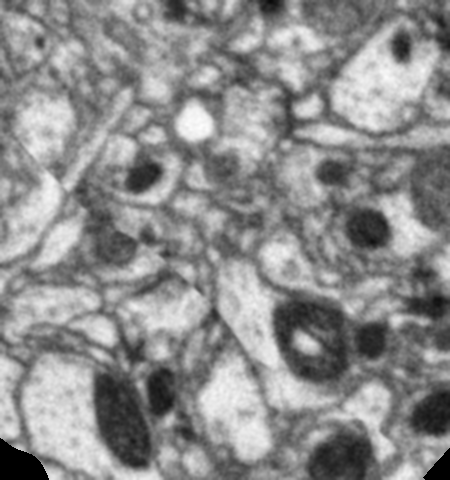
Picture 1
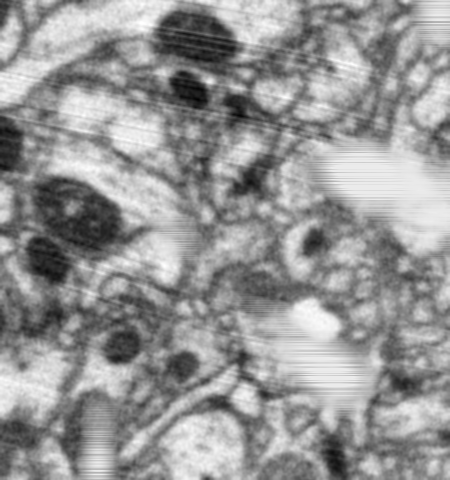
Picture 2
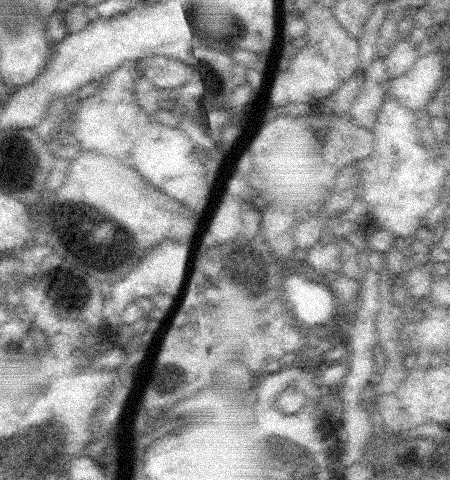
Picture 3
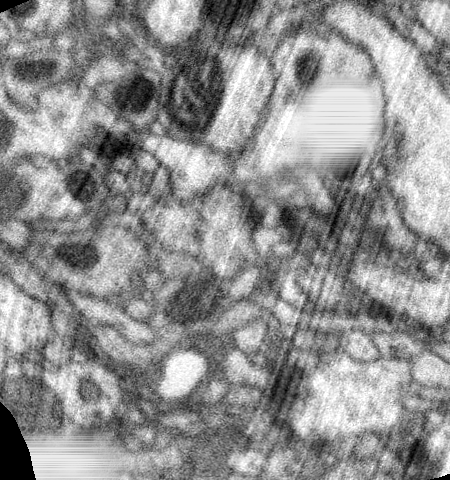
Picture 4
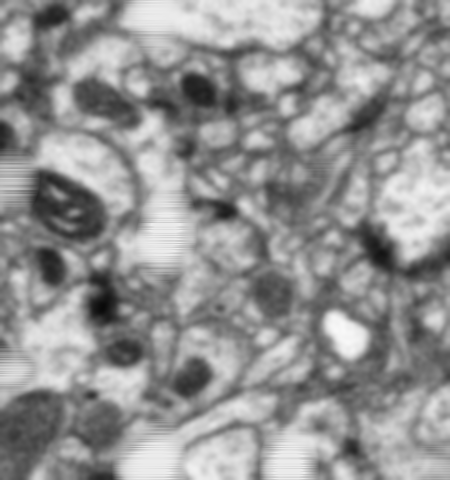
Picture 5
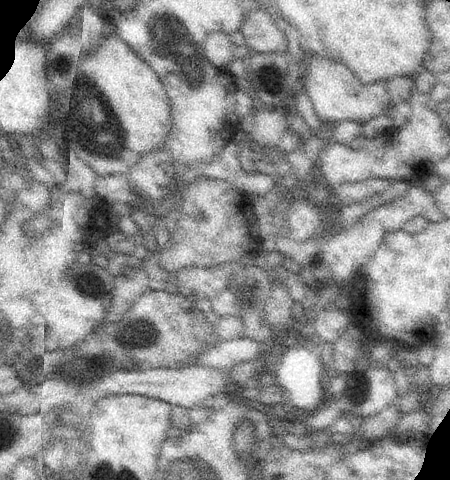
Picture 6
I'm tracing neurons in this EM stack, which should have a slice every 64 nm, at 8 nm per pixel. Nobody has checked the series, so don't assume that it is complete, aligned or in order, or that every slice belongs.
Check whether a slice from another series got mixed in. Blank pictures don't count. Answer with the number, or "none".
none

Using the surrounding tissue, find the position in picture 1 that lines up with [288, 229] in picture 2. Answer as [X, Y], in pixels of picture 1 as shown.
[156, 198]

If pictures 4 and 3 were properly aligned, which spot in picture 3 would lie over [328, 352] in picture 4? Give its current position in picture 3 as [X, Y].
[348, 176]

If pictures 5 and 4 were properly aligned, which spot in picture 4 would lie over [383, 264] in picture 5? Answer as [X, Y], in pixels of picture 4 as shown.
[272, 398]

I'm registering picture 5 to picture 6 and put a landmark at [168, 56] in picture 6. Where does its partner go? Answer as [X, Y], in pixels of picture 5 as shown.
[100, 114]

